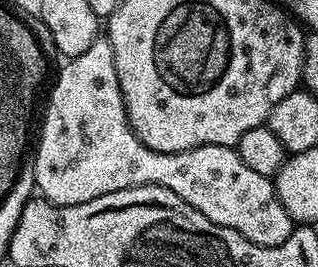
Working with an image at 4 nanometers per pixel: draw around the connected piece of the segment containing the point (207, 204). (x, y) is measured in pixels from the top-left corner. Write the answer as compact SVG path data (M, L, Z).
M98 37L92 48L80 52L80 56L65 59L61 64L62 71L50 90L46 115L42 118L42 131L38 134L38 147L34 150L34 182L38 185L37 193L47 202L57 206L75 206L88 204L88 200L96 200L96 196L120 192L124 188L163 186L192 204L192 208L204 212L208 220L240 232L240 236L252 240L252 244L257 246L279 246L292 236L296 223L288 216L284 204L280 204L273 181L260 176L260 172L252 172L252 168L240 160L237 149L197 146L184 152L165 154L147 146L139 138L130 127L116 76L116 56L112 52L112 44L105 37Z

